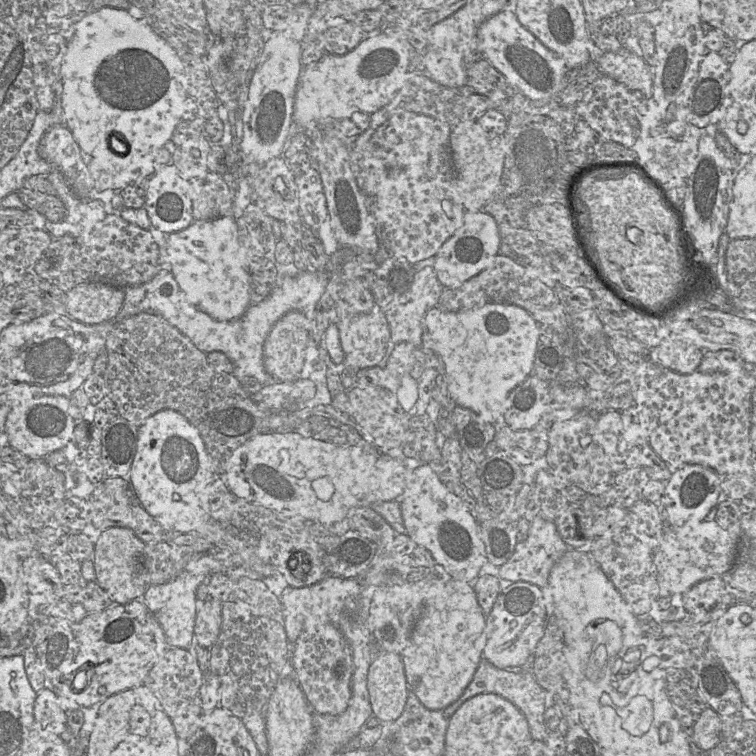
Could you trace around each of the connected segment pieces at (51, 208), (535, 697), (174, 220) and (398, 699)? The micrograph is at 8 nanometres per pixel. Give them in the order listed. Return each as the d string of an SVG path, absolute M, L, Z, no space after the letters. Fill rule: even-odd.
M22 186L16 192L25 207L38 211L48 221L60 222L67 215L64 203L56 194L42 193Z
M482 658L475 671L473 679L464 690L461 697L443 709L444 716L449 719L468 699L481 693L494 693L512 702L526 717L533 740L545 741L548 730L544 721L544 713L549 704L548 693L538 684L530 670L500 669Z
M171 154L171 161L169 164L165 164L162 167L160 167L156 172L154 172L149 180L149 186L148 190L144 199L144 208L147 212L147 215L150 219L150 222L154 228L157 230L165 233L165 234L171 234L177 231L180 231L182 229L185 229L188 227L191 223L195 221L201 221L201 220L212 220L214 218L222 217L222 216L232 216L232 198L235 195L236 189L238 187L238 162L235 161L223 161L221 170L219 171L211 171L207 173L206 177L202 180L196 180L196 181L188 181L181 177L179 170L177 167L172 163L172 154Z
M380 652L368 671L368 692L373 715L381 723L397 720L407 702L407 679L401 655Z

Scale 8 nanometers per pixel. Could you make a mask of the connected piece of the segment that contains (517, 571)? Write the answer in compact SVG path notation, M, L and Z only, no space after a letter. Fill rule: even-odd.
M538 515L530 524L527 538L517 543L511 557L499 567L499 575L511 582L524 581L540 588L546 587L552 568L568 549L571 548L561 538L554 520Z

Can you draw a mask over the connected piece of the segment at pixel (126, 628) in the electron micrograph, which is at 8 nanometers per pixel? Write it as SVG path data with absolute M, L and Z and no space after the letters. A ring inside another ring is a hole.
M134 599L126 604L113 604L105 610L88 613L72 627L79 643L78 654L68 666L68 672L59 679L47 680L45 677L45 687L55 692L58 704L65 712L79 708L82 710L84 723L77 738L84 740L88 747L101 704L116 693L142 685L148 672L163 657L169 646L159 621L142 599Z

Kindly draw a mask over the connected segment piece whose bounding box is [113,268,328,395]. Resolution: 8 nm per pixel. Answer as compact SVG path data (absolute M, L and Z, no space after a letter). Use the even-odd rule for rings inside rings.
M162 268L148 282L123 288L124 302L113 321L140 313L154 313L161 316L185 335L199 350L205 353L223 352L232 361L233 374L240 382L245 377L256 378L258 383L248 387L248 393L252 395L266 384L283 382L274 379L266 371L263 346L273 325L290 311L302 312L310 322L310 345L306 350L304 366L299 379L309 379L309 374L313 373L315 359L320 355L319 344L314 343L314 314L316 304L327 287L327 279L325 272L302 271L297 276L284 276L267 298L258 303L251 303L241 317L231 321L219 321L191 304L169 268Z

